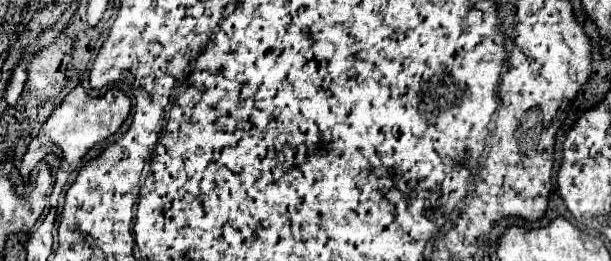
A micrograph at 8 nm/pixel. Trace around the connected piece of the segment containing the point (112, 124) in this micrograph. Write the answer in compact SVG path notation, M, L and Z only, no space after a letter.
M77 85L63 101L61 105L49 115L49 119L43 123L39 135L29 143L27 153L23 155L23 163L21 163L21 177L27 183L29 181L29 173L33 171L33 167L49 153L55 153L55 149L61 151L61 169L65 173L71 173L77 169L81 157L97 143L101 143L103 139L107 139L109 135L117 133L121 123L127 119L131 109L131 101L129 97L121 91L121 89L109 89L105 95L101 97L91 97L89 93L85 93L85 89L81 85Z

